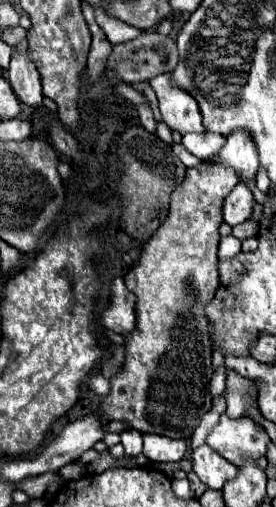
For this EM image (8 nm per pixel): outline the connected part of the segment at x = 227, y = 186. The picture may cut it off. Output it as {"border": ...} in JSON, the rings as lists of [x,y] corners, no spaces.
{"border":[[[198,165],[186,171],[186,177],[170,195],[170,213],[158,233],[144,245],[140,259],[124,277],[126,287],[136,295],[136,327],[124,333],[124,365],[110,379],[110,393],[102,397],[100,415],[108,421],[122,421],[130,429],[140,433],[156,433],[166,437],[192,437],[202,417],[212,407],[210,379],[212,379],[212,341],[206,307],[212,303],[220,285],[216,261],[218,261],[218,227],[222,223],[220,205],[224,197],[234,189],[236,177],[222,165]]]}

